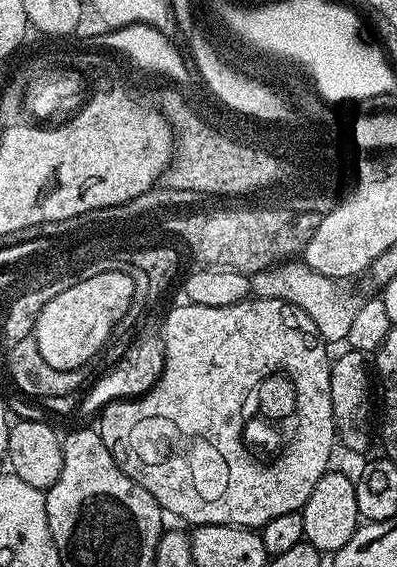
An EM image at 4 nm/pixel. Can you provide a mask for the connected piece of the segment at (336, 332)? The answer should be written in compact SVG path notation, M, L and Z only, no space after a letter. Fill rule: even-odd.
M286 260L276 266L268 266L251 278L251 294L254 298L267 300L283 300L297 310L302 310L313 321L315 328L325 339L326 343L344 343L351 332L351 324L363 301L362 295L352 294L348 285L323 276L312 270L301 260Z

